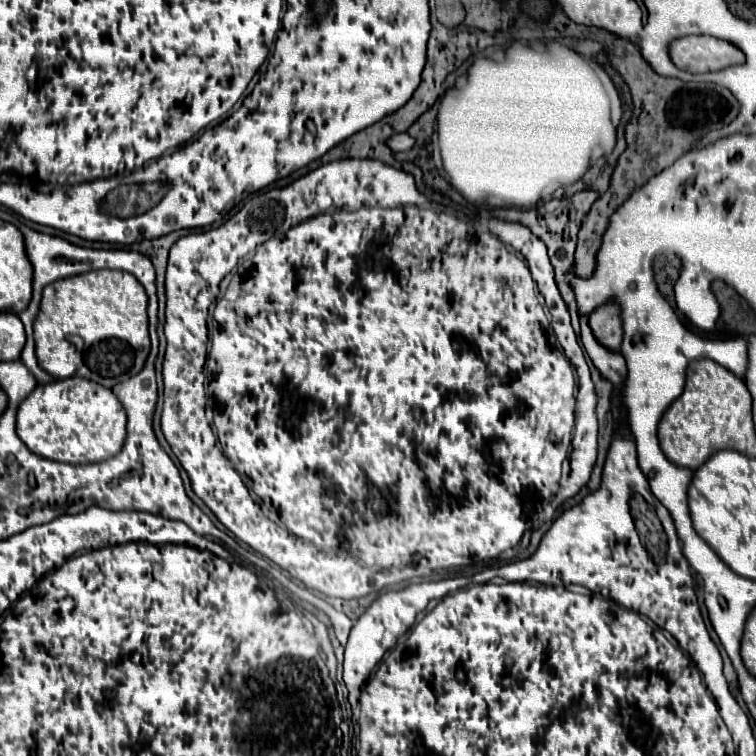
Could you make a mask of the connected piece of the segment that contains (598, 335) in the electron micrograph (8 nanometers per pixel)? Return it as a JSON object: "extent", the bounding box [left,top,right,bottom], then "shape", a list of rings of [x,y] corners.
{"extent":[589,303,623,351],"shape":[[[607,303],[607,305],[599,307],[597,311],[593,311],[589,315],[589,325],[591,325],[591,331],[595,333],[595,339],[603,347],[607,347],[611,351],[619,351],[623,327],[621,327],[619,309],[615,307],[615,303]]]}

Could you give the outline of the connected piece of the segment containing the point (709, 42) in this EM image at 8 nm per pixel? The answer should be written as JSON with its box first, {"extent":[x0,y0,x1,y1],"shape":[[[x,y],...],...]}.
{"extent":[669,35,745,73],"shape":[[[689,35],[671,41],[669,57],[679,69],[689,73],[719,71],[745,61],[745,55],[735,45],[709,35]]]}

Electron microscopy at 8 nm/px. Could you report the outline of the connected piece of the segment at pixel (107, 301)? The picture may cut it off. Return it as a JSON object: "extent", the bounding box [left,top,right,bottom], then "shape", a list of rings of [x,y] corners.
{"extent":[33,271,151,389],"shape":[[[89,271],[47,285],[33,329],[37,361],[53,379],[85,377],[109,389],[139,373],[151,347],[145,289],[123,271]]]}

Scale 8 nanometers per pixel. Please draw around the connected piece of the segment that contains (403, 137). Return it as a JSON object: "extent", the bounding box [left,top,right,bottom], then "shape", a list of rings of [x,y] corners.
{"extent":[387,133,415,151],"shape":[[[399,133],[399,135],[391,135],[389,139],[387,139],[387,145],[389,145],[389,149],[391,151],[407,151],[407,149],[411,149],[413,147],[413,143],[415,143],[415,139],[413,137],[409,137],[407,133]]]}

